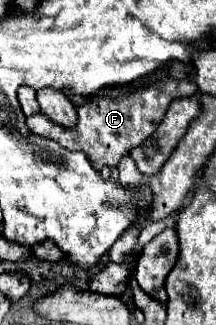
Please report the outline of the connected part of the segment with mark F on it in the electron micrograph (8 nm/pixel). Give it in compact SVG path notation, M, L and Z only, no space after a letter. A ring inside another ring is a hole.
M142 77L136 81L136 87L124 87L124 89L102 87L98 91L98 95L94 97L94 101L90 99L76 107L78 123L74 129L64 129L64 127L52 123L44 113L26 117L26 125L34 135L52 139L68 151L86 153L96 171L102 171L104 167L116 169L120 159L124 155L128 155L130 149L142 145L154 133L154 129L164 119L168 105L176 97L190 97L198 91L194 81L190 81L190 79L164 77L158 81L148 81L150 87L146 85L146 81L148 81L148 77Z

